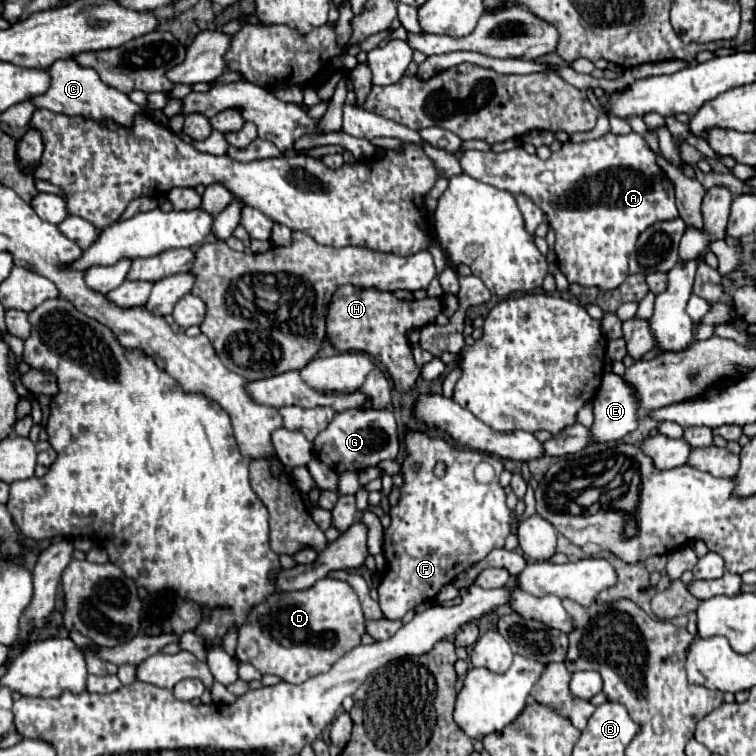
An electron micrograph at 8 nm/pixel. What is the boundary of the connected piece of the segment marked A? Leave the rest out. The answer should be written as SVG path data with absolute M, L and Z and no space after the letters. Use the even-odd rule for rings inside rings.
M633 131L629 135L607 133L605 137L581 143L571 143L565 135L559 137L559 141L563 143L563 147L547 161L541 161L537 155L529 155L525 149L517 147L503 153L465 151L461 157L461 167L465 175L497 189L505 189L513 195L523 193L543 209L557 237L555 253L559 269L569 283L579 283L583 287L615 289L629 275L627 261L631 251L635 249L637 237L657 221L671 221L679 217L675 207L675 187L665 171L657 165L655 153L651 151L649 143ZM661 181L667 181L667 191Z

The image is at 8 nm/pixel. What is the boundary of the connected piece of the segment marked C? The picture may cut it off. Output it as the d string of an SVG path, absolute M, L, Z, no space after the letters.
M59 59L59 63L53 63L53 67L49 69L49 75L51 75L51 91L47 91L47 95L41 95L39 99L31 99L31 103L37 109L49 109L53 113L63 113L63 115L79 115L85 119L93 119L99 125L115 123L125 129L131 129L135 117L145 113L125 93L107 87L99 79L99 75L95 75L95 71L79 67L73 59Z

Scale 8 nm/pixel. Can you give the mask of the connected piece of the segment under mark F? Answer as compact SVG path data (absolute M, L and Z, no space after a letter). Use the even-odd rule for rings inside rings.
M405 429L403 443L405 443L405 459L401 465L401 475L403 475L401 497L397 505L389 509L391 525L383 533L383 555L387 567L379 583L379 605L387 619L401 619L409 609L415 609L415 605L429 603L431 599L435 599L445 585L457 579L457 575L469 571L479 561L483 561L491 549L503 547L511 531L511 509L507 507L505 491L499 485L503 463L497 457L471 449L455 449L441 437L429 437L427 433L413 429ZM485 459L495 467L495 479L487 485L475 481L473 477L475 465ZM437 461L443 461L447 465L447 473L441 479L433 475L433 467L435 467L433 463ZM415 463L421 463L417 473L415 473Z

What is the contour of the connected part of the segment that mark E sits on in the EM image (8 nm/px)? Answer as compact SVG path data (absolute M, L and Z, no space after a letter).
M607 365L603 373L603 385L593 401L593 413L595 421L591 425L591 437L597 443L607 443L607 441L619 441L627 433L635 431L639 425L639 397L637 391L631 383L627 383L621 375L613 373L613 367Z

